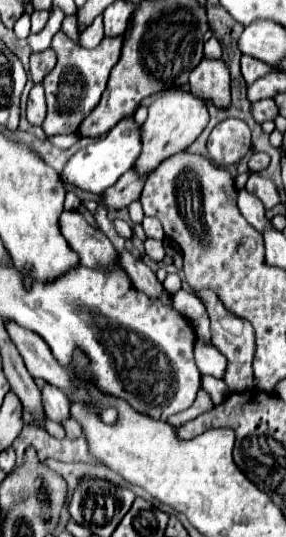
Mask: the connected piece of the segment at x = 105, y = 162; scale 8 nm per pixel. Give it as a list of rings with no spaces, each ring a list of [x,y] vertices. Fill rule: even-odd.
[[[126,117],[122,119],[116,127],[112,127],[108,131],[108,135],[104,139],[98,139],[96,143],[76,151],[72,155],[72,159],[66,163],[64,171],[60,173],[62,181],[72,183],[84,191],[92,191],[92,193],[104,193],[108,187],[112,187],[128,169],[134,167],[140,151],[142,151],[142,125],[138,125],[134,121],[134,117]]]

